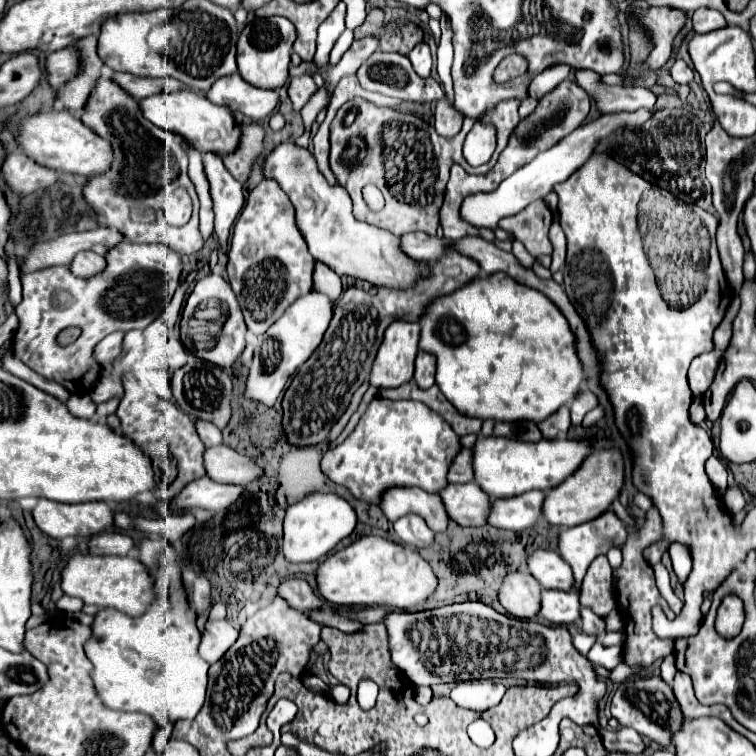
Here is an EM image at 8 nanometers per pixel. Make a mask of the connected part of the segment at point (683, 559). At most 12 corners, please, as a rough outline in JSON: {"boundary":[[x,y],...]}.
{"boundary":[[670,547],[674,573],[682,585],[690,575],[688,547]]}

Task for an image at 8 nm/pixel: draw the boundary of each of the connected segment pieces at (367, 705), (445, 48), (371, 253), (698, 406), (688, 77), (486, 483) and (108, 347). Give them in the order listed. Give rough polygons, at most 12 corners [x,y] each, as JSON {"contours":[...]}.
{"contours":[[[362,680],[357,689],[357,701],[364,710],[376,703],[378,685]],[[443,13],[438,41],[438,75],[448,99],[452,93],[452,27]],[[308,149],[264,161],[312,257],[338,275],[404,289],[428,271],[396,235],[354,219]],[[694,397],[689,416],[694,424],[706,419],[701,397]],[[676,59],[672,77],[676,83],[690,83],[694,71]],[[484,437],[474,479],[488,497],[550,491],[588,441]],[[112,333],[98,343],[94,357],[102,367],[122,353],[124,335]]]}

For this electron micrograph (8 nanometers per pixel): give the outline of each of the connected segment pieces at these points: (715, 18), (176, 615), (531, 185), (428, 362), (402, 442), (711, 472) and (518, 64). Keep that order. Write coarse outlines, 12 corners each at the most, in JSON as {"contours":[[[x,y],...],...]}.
{"contours":[[[696,9],[694,33],[708,33],[726,27],[722,13]],[[166,537],[138,559],[140,617],[94,615],[86,657],[110,709],[194,719],[208,663],[184,559]],[[652,111],[610,113],[586,123],[504,179],[470,195],[462,219],[496,229],[566,181],[616,127]],[[420,351],[416,355],[414,381],[420,389],[434,385],[434,357]],[[376,397],[322,471],[356,499],[442,489],[458,435]],[[712,455],[706,463],[706,473],[720,489],[728,485],[728,467],[720,457]],[[504,57],[494,71],[494,83],[506,83],[528,69],[526,57]]]}

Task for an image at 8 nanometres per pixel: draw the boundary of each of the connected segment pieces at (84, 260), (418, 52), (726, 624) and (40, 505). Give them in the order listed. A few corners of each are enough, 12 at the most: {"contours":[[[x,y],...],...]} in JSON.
{"contours":[[[82,251],[70,263],[76,277],[90,279],[106,267],[106,259]],[[418,43],[408,59],[420,77],[430,77],[432,57],[426,43]],[[726,595],[715,629],[722,637],[736,637],[744,623],[744,605]],[[38,499],[36,525],[54,539],[92,537],[112,525],[104,501]]]}

